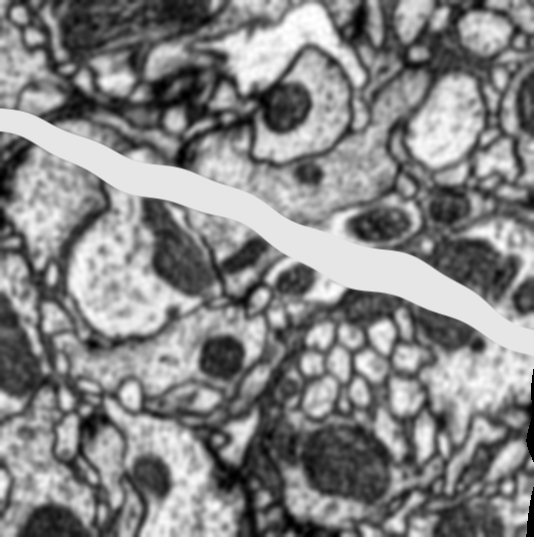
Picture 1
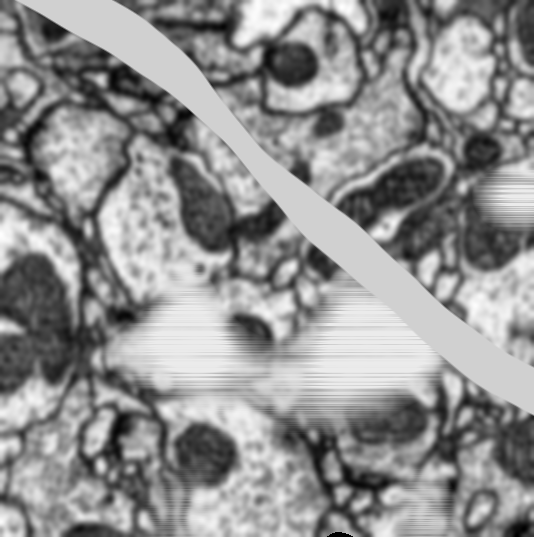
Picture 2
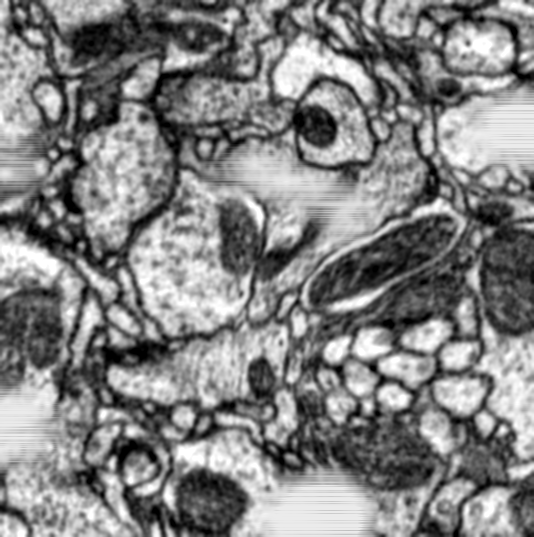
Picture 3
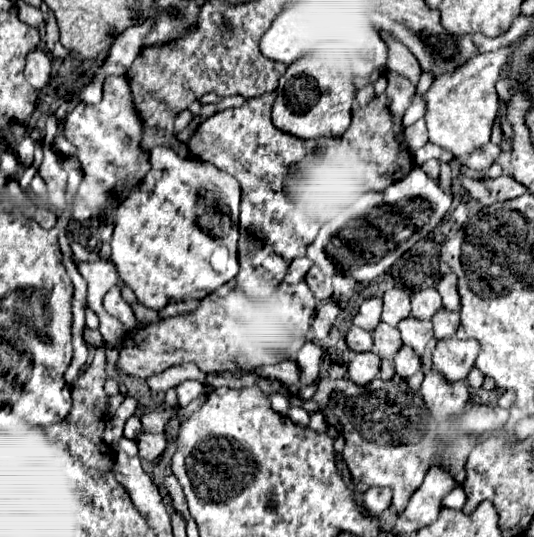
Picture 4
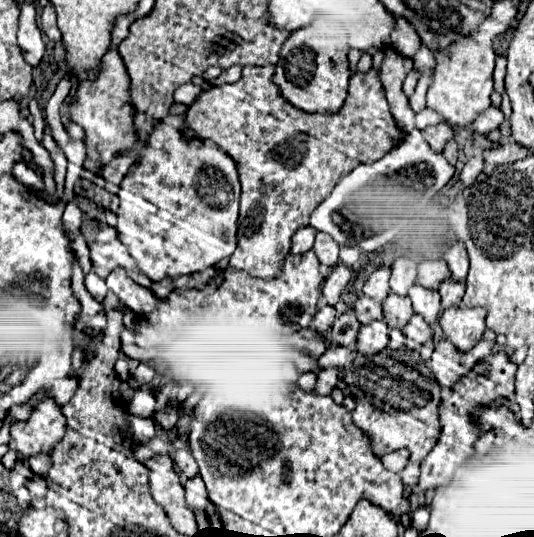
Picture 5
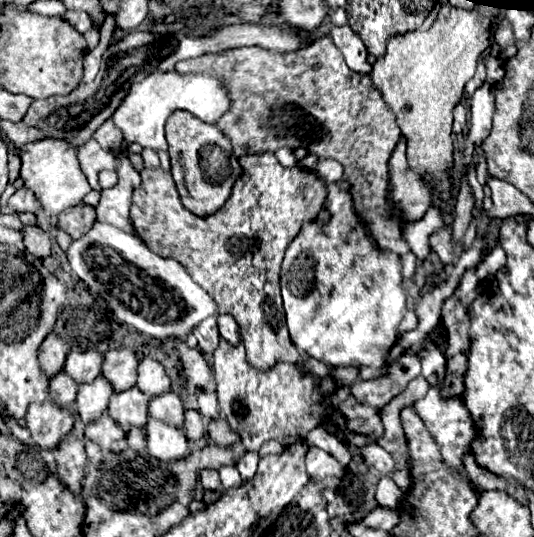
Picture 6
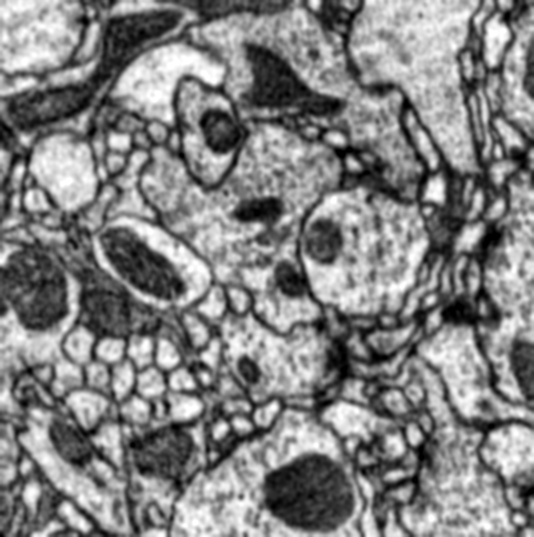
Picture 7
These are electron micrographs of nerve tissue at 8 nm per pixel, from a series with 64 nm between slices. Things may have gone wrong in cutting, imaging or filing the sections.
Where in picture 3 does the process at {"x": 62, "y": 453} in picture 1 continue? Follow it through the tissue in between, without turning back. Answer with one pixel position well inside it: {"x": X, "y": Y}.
{"x": 101, "y": 446}

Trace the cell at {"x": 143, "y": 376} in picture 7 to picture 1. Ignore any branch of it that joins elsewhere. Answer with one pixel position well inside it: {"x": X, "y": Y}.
{"x": 339, "y": 363}

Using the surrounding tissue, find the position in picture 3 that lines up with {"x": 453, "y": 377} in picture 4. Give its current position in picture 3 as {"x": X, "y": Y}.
{"x": 460, "y": 417}

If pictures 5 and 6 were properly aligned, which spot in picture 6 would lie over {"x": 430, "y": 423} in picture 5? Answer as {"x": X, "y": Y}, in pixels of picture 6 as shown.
{"x": 90, "y": 522}

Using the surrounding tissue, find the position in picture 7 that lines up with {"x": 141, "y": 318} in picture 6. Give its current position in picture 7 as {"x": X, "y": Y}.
{"x": 155, "y": 298}

